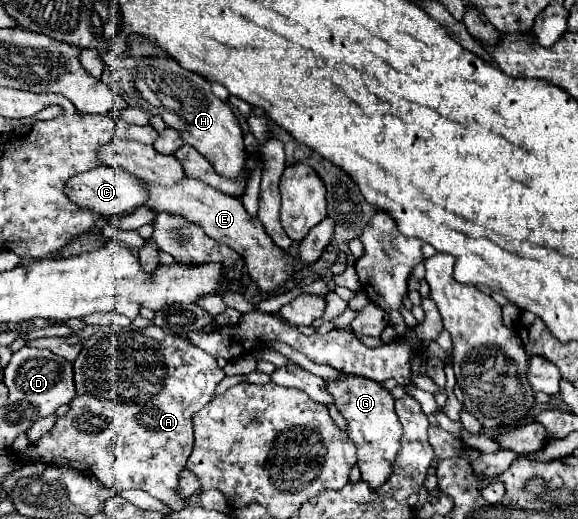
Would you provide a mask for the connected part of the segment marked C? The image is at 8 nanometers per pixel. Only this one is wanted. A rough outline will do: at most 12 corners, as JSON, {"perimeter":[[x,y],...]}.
{"perimeter":[[97,166],[65,182],[79,208],[105,218],[133,212],[145,188]]}

